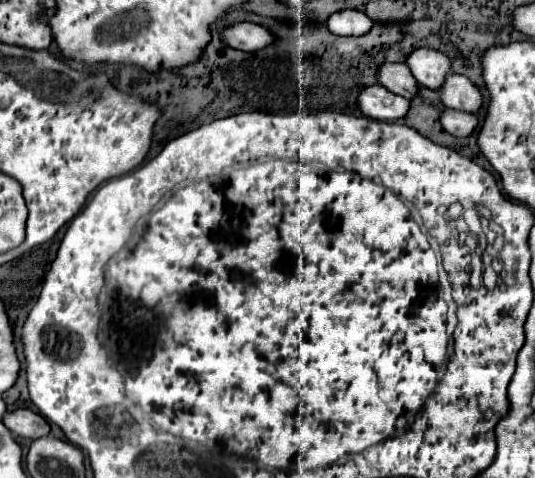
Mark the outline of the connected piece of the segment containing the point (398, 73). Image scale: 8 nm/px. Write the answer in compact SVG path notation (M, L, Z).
M382 62L382 66L378 66L378 82L382 86L386 86L390 92L400 94L408 100L418 90L418 84L416 84L414 76L410 74L408 66L398 64L398 62Z

